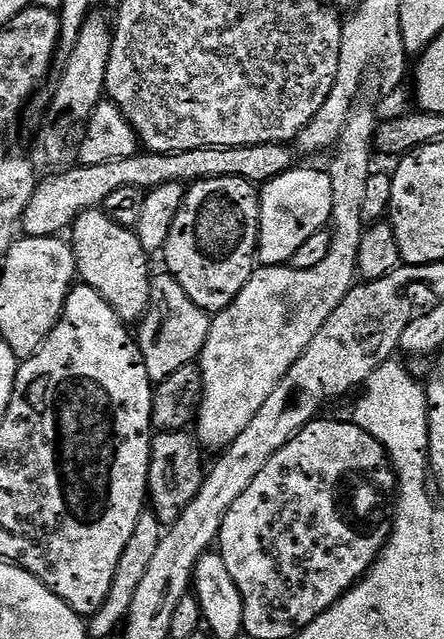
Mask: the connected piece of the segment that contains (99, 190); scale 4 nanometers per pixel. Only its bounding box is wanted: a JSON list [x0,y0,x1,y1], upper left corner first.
[19,144,294,238]

